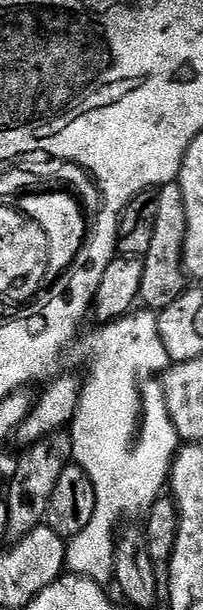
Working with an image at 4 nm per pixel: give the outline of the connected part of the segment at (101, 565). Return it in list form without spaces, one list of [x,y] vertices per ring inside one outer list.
[[[135,309],[121,319],[105,324],[101,330],[98,335],[98,352],[90,363],[90,376],[82,383],[82,399],[69,432],[74,442],[73,462],[82,467],[84,473],[88,473],[96,489],[96,513],[90,522],[90,530],[84,535],[84,575],[94,583],[106,585],[114,577],[114,545],[119,530],[118,522],[130,519],[133,515],[145,516],[150,506],[167,490],[170,469],[180,450],[180,440],[172,425],[172,417],[164,401],[162,380],[159,378],[160,373],[171,366],[171,362],[164,349],[164,341],[158,336],[158,315],[149,309]]]

